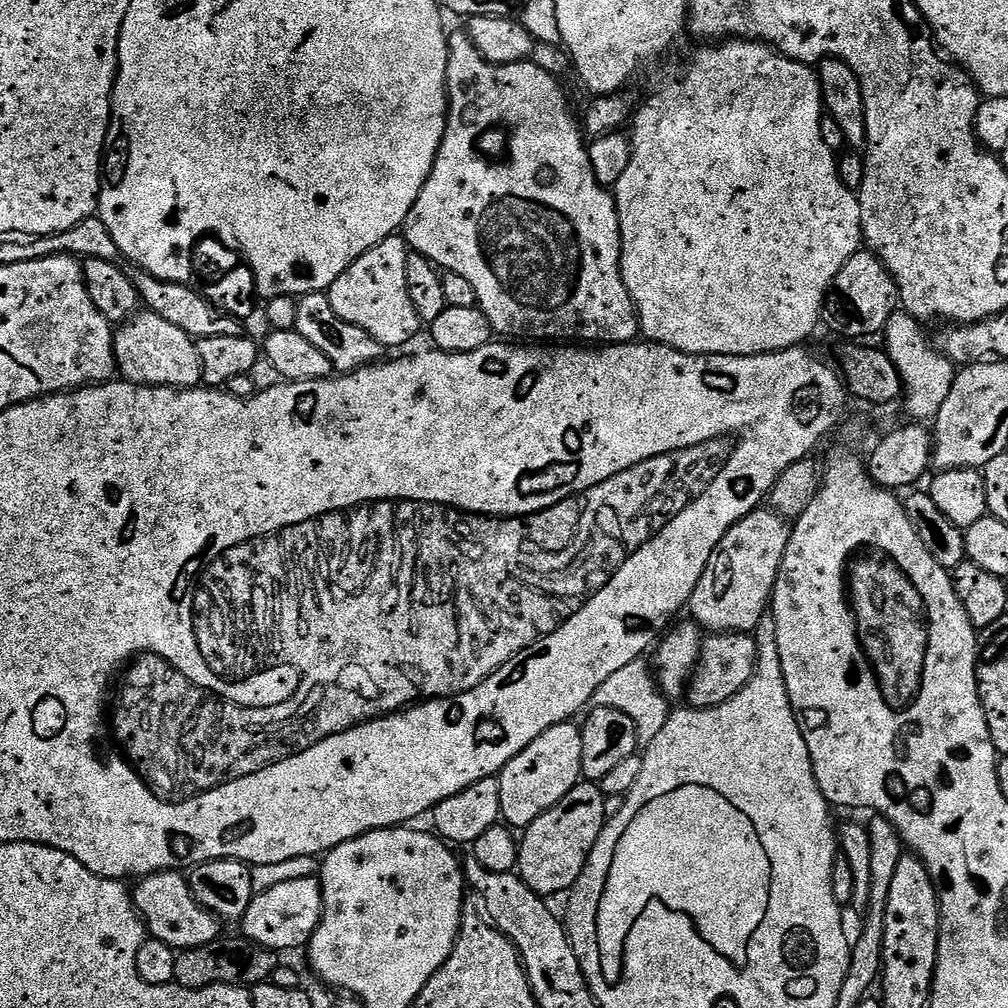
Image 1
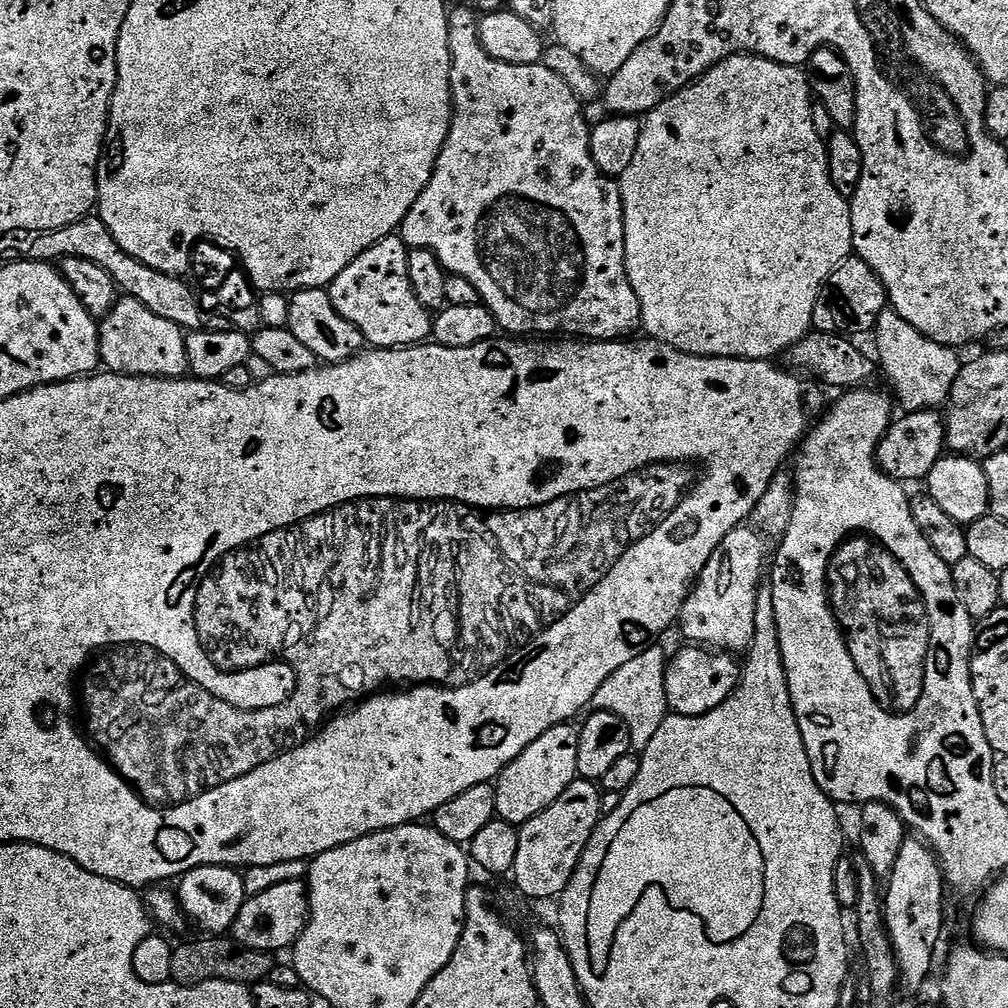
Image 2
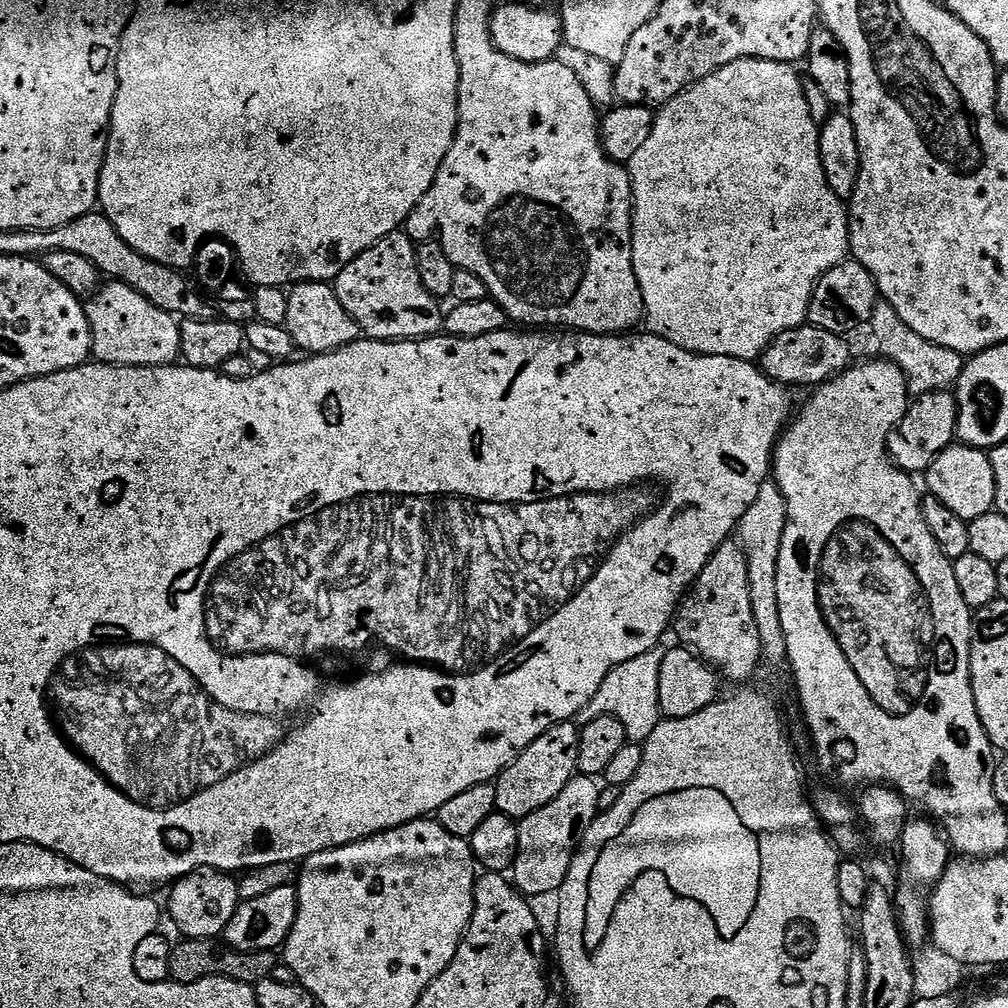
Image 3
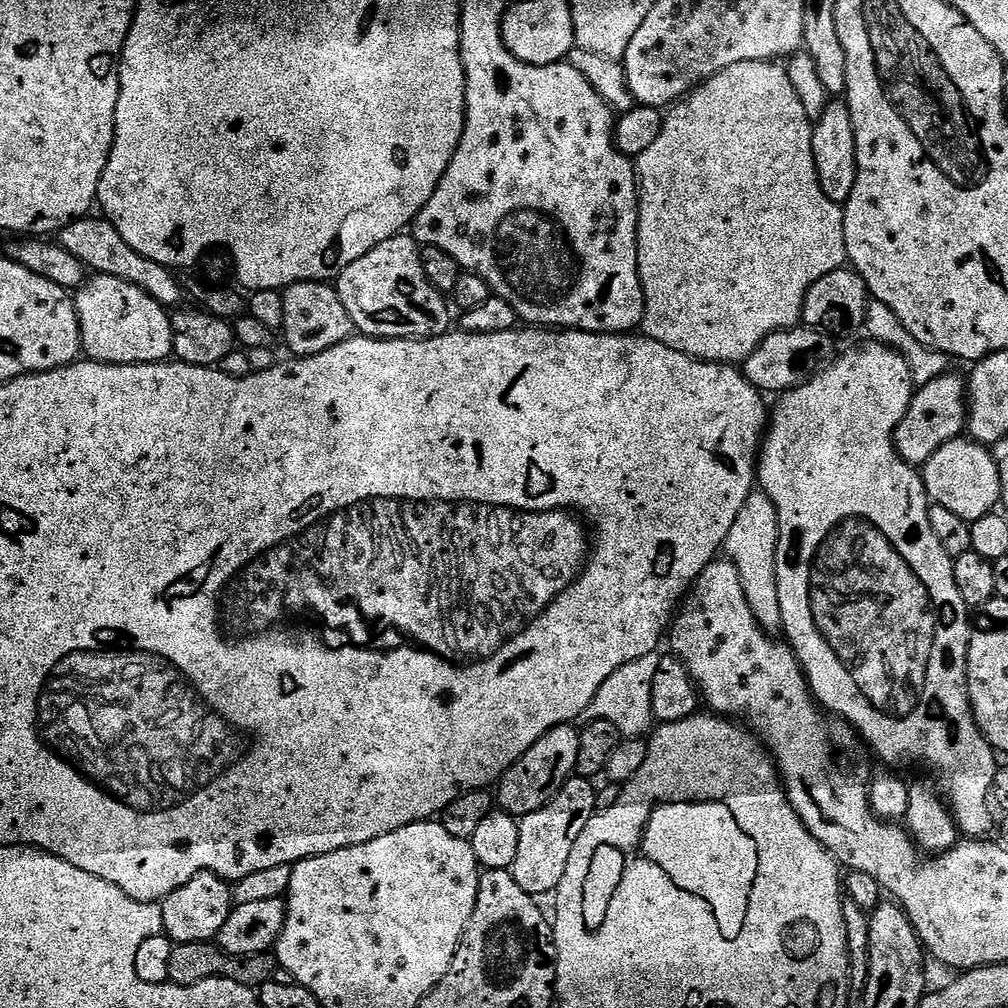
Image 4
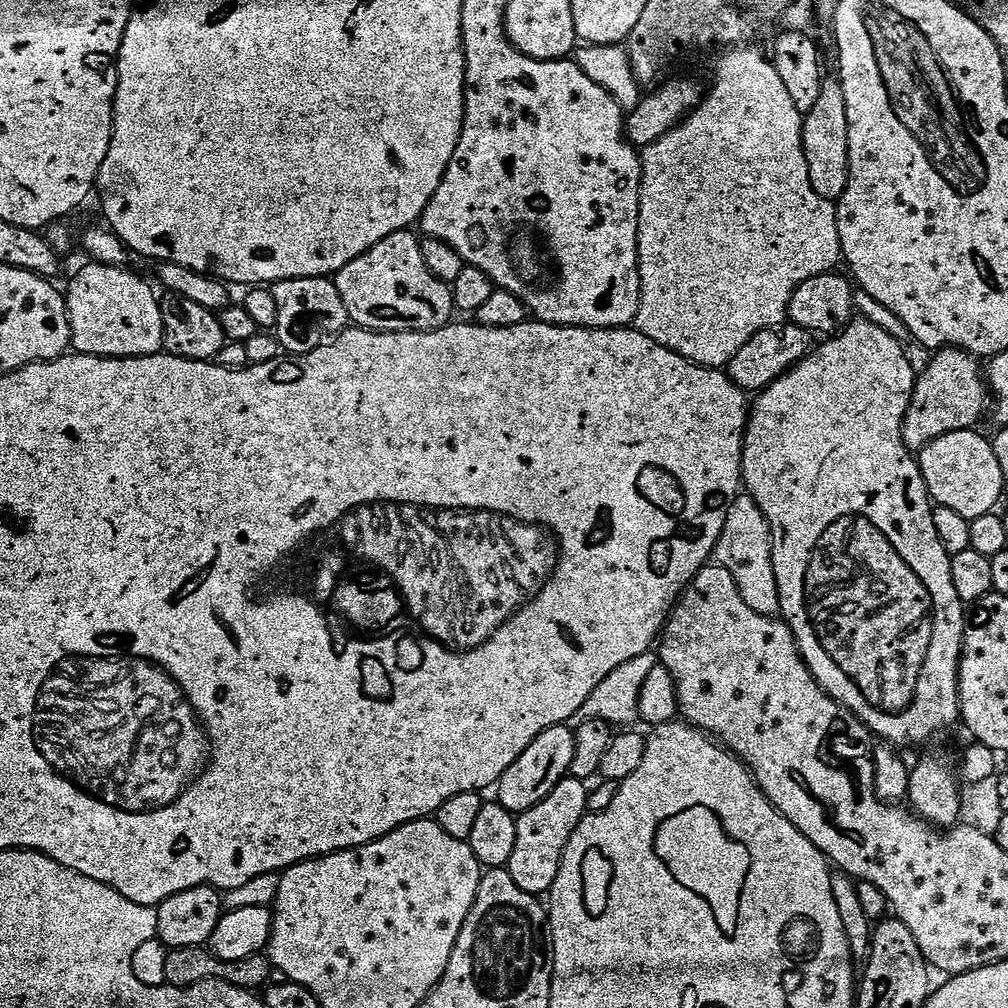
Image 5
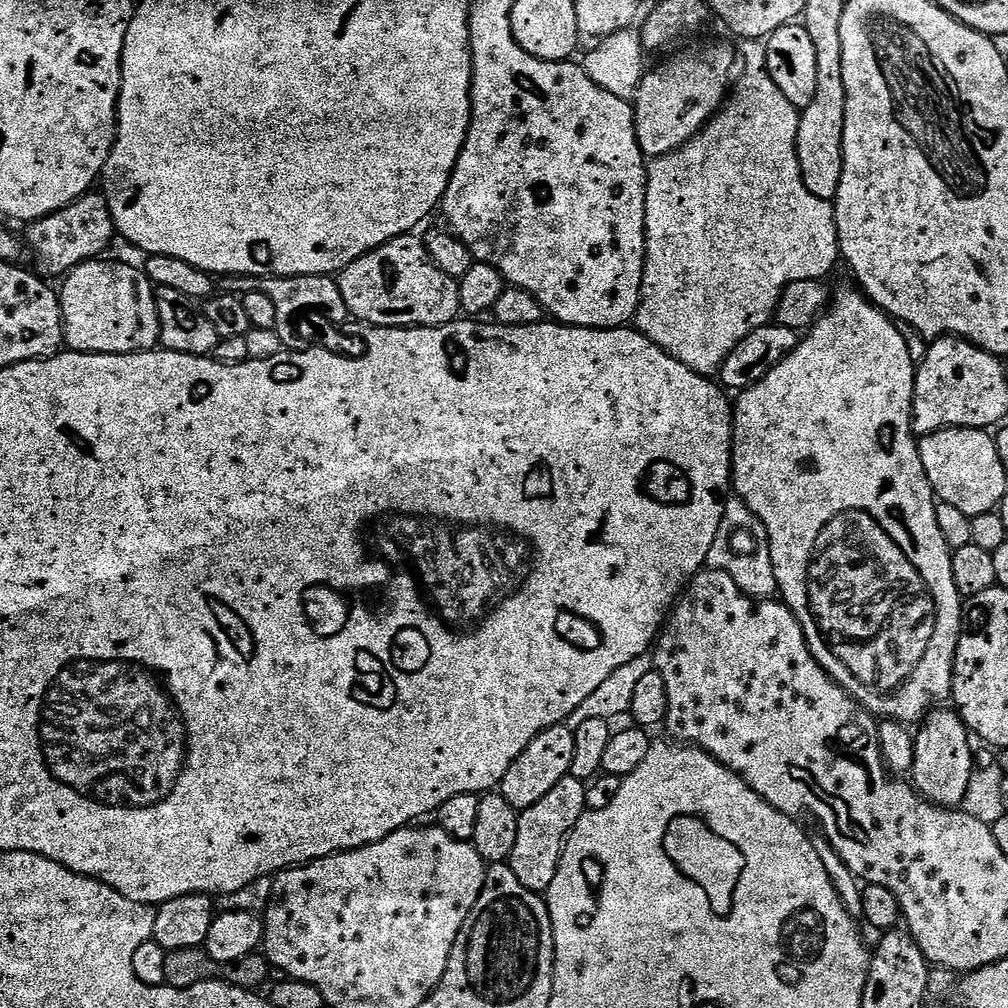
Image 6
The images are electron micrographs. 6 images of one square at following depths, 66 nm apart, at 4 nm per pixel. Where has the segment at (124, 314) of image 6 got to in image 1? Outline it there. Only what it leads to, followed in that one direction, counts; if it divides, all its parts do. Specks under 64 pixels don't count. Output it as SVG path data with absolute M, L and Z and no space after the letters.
M147 310L125 320L115 329L114 350L119 375L129 384L145 384L151 388L194 388L204 378L202 362L198 362L196 341L182 330L178 330L178 326L166 322L166 318L158 318L158 314Z

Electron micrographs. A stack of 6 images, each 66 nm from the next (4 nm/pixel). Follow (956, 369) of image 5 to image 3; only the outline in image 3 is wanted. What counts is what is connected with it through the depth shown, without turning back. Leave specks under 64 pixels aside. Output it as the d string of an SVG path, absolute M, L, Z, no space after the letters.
M951 391L927 393L909 403L906 414L888 439L888 454L892 463L909 474L927 473L929 466L956 440L956 398Z

